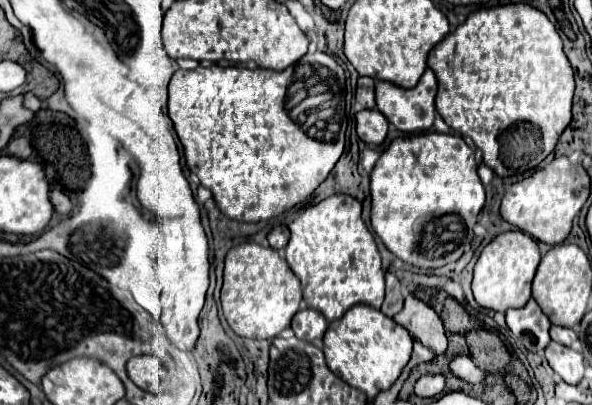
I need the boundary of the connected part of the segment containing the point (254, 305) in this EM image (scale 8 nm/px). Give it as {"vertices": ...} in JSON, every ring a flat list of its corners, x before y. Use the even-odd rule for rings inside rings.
{"vertices":[[242,243,226,253,220,303,224,317,236,335,246,339,274,339,280,331,290,327,292,317,300,309,300,301,300,281,278,251,256,243]]}

